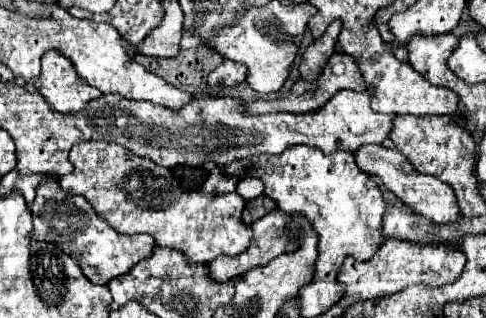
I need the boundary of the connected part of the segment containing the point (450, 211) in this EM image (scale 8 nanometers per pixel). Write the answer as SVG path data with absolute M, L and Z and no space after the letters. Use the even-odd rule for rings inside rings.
M361 145L353 155L361 171L373 177L379 177L387 189L391 189L403 203L411 205L423 217L435 223L447 223L451 219L457 219L459 207L457 207L457 199L451 187L447 187L447 183L435 177L425 177L423 173L417 173L415 167L411 167L411 163L397 149L387 149L383 145Z

